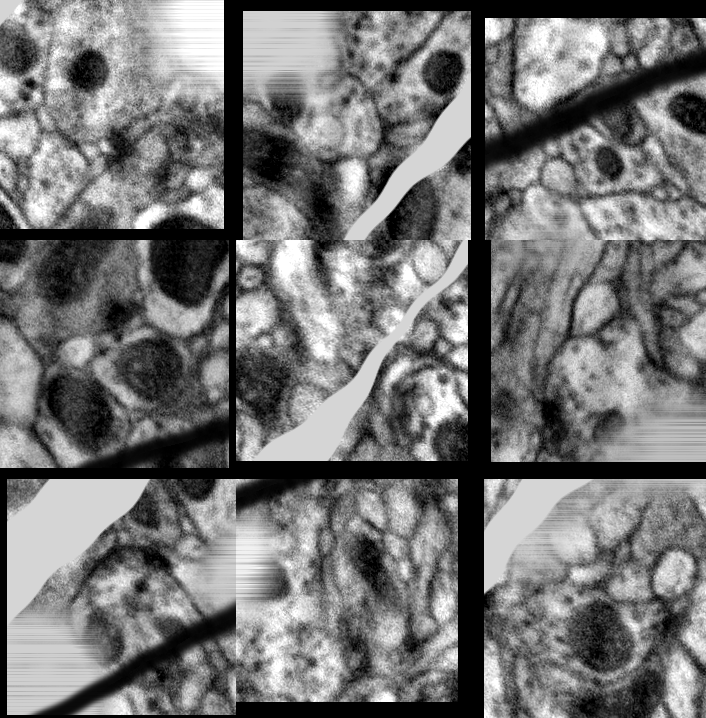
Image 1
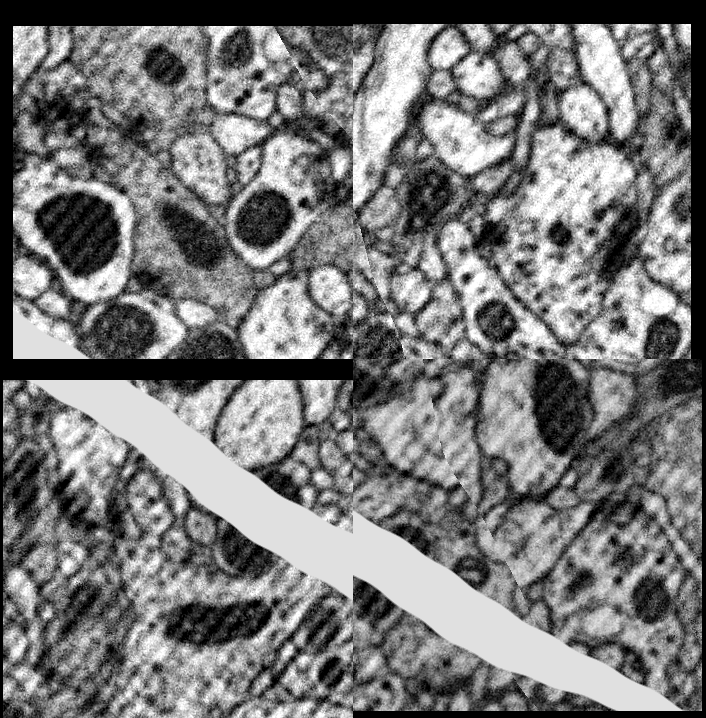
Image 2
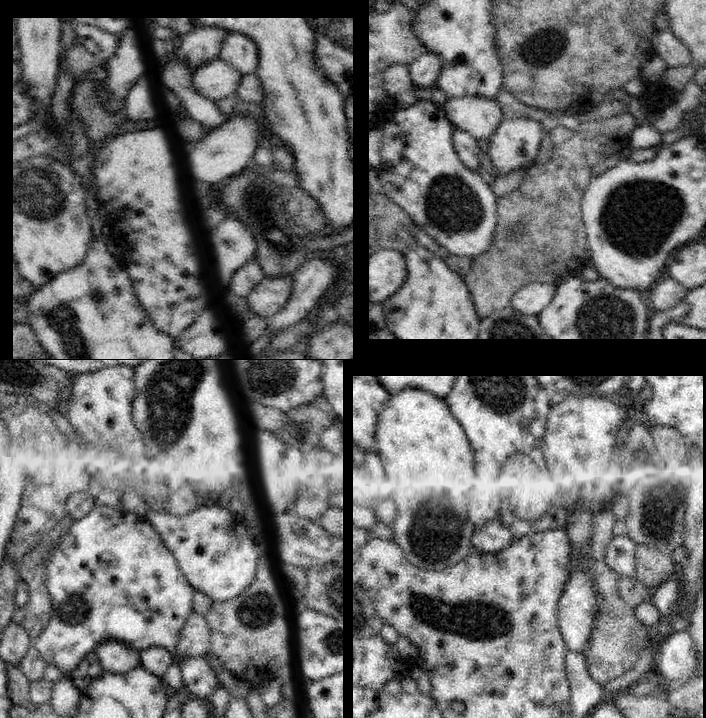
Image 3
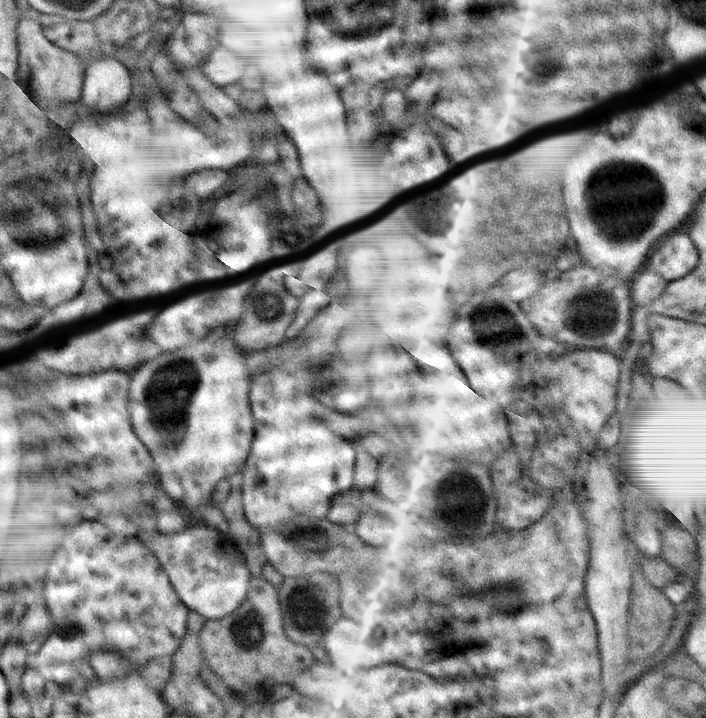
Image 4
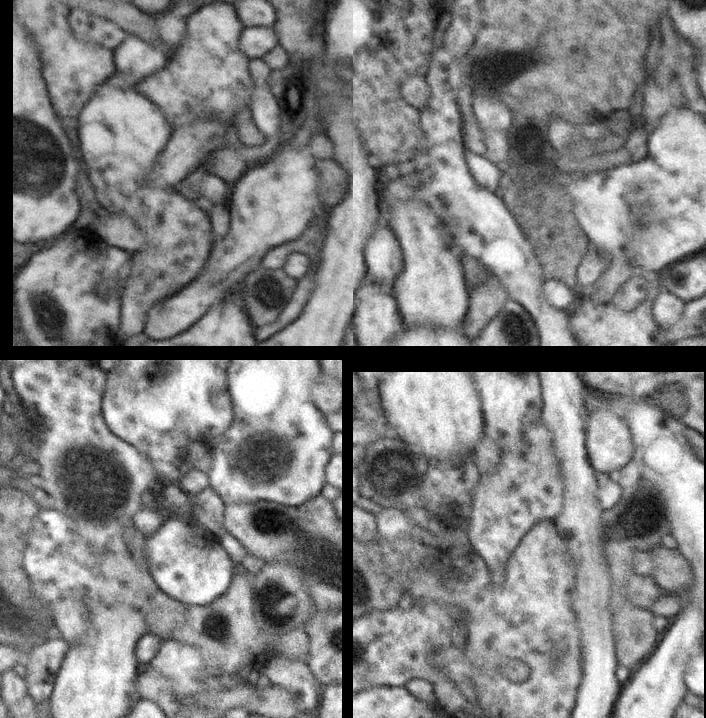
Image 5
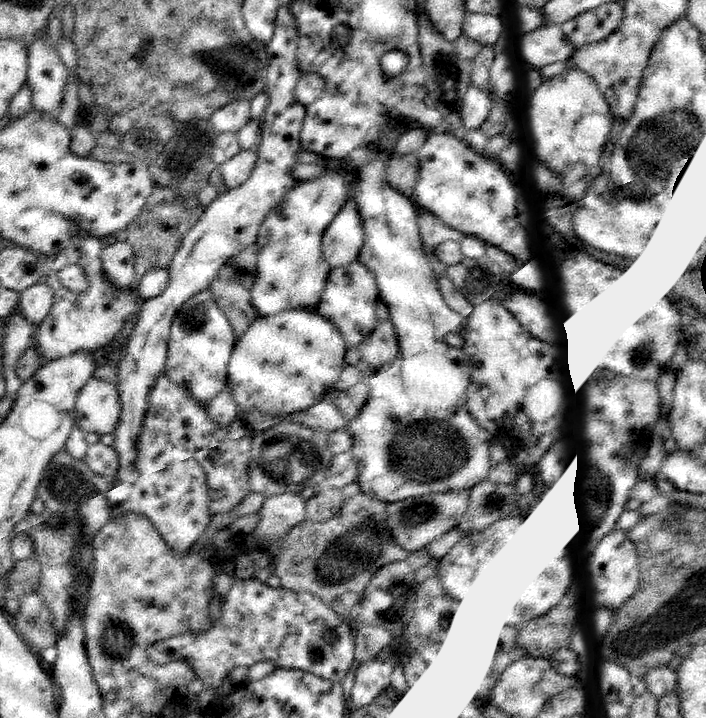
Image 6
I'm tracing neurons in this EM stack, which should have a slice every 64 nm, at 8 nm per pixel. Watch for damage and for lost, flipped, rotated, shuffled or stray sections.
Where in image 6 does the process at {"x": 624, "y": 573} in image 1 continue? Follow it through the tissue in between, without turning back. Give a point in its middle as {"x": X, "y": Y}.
{"x": 380, "y": 348}

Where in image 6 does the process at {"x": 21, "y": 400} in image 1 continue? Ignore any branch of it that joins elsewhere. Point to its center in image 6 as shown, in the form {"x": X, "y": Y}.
{"x": 291, "y": 275}

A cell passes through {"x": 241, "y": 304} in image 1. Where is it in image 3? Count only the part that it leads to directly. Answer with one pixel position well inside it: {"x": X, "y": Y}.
{"x": 225, "y": 153}

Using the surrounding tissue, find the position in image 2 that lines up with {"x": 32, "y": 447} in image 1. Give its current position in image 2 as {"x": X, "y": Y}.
{"x": 243, "y": 398}

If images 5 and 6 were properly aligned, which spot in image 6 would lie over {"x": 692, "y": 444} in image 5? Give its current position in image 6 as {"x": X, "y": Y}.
{"x": 11, "y": 408}

